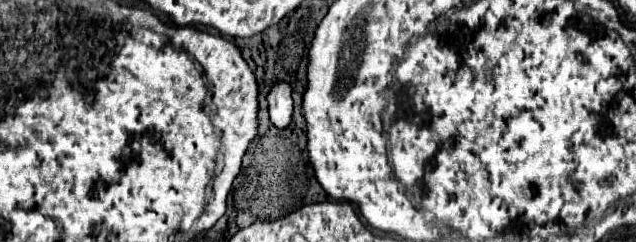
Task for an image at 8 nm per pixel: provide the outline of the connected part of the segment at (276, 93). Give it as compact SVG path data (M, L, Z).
M277 82L267 96L269 102L269 116L275 128L287 128L293 120L293 98L291 86L287 82Z

